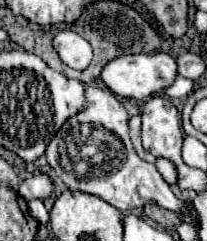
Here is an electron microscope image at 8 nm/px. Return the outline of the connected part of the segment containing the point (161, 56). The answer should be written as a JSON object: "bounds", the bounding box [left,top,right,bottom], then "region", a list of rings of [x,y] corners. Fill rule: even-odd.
{"bounds":[102,52,178,100],"region":[[[152,52],[152,54],[136,54],[136,56],[120,56],[112,60],[104,72],[102,72],[102,82],[120,98],[132,98],[132,100],[144,100],[154,94],[160,94],[178,76],[178,64],[176,58],[172,58],[166,52]]]}

